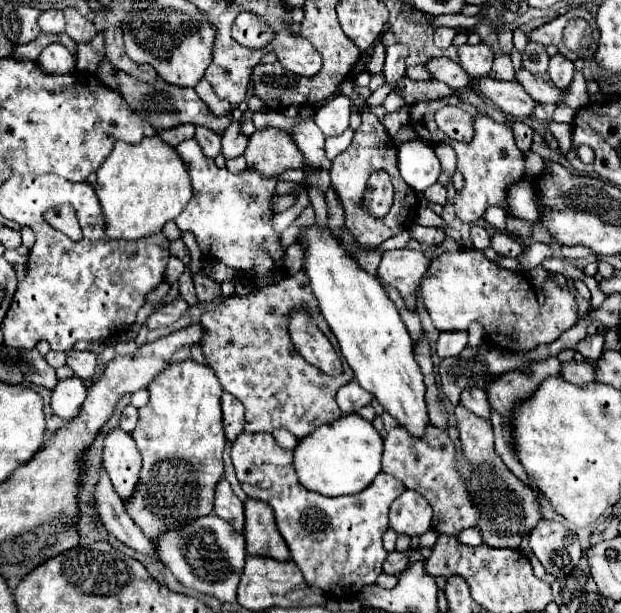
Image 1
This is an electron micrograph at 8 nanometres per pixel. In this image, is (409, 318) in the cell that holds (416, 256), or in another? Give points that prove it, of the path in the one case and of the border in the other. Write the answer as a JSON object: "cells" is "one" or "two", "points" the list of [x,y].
{"cells":"two","points":[[382,283],[386,283],[387,285],[396,288],[396,290],[398,290],[402,298],[404,299],[404,302],[406,303],[408,310],[416,311]]}

